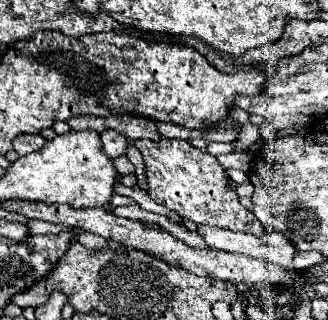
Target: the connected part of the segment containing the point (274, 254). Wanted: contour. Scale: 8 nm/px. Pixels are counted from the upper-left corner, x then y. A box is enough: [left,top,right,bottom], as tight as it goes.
[198,227,296,267]

